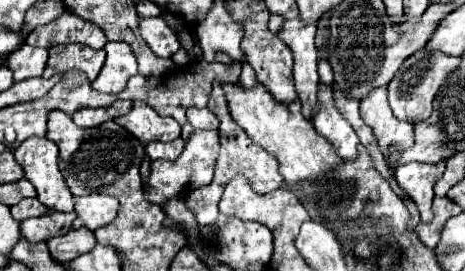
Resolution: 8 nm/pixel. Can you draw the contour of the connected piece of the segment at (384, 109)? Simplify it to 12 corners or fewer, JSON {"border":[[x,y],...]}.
{"border":[[387,87],[361,101],[385,157],[413,147],[413,125],[395,119]]}

